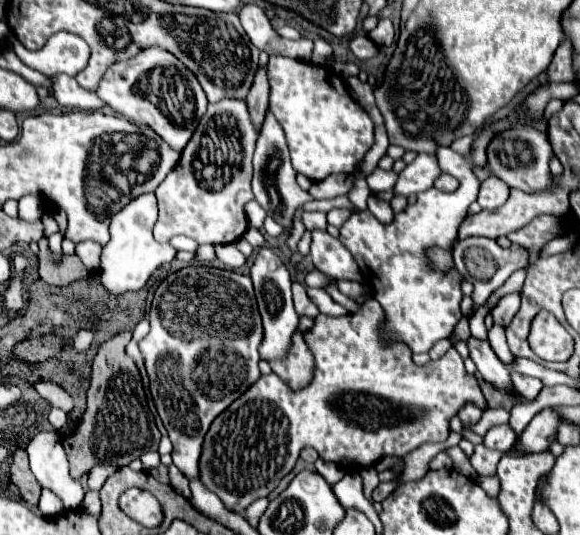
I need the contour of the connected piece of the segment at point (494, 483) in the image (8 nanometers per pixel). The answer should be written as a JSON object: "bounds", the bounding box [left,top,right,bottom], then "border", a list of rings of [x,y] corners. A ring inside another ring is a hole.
{"bounds":[478,475,500,497],"border":[[[497,475],[491,477],[479,477],[478,482],[490,497],[497,497],[500,490],[500,481]]]}

